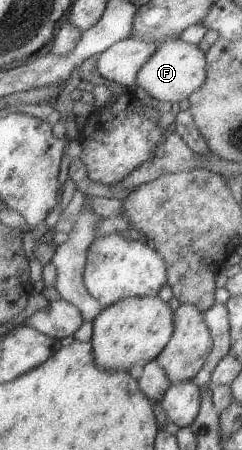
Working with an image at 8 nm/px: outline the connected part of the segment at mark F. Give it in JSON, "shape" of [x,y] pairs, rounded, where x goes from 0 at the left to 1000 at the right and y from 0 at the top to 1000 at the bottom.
{"shape":[[[690,87],[649,102],[632,124],[583,147],[558,173],[566,200],[628,224],[702,227],[736,233],[752,222],[826,198],[855,169],[855,133],[847,116],[810,98],[777,96],[756,87]]]}

